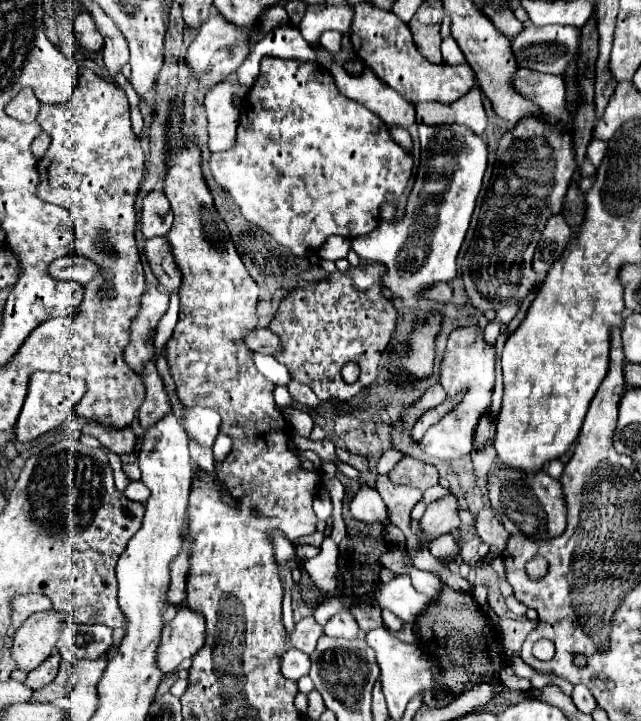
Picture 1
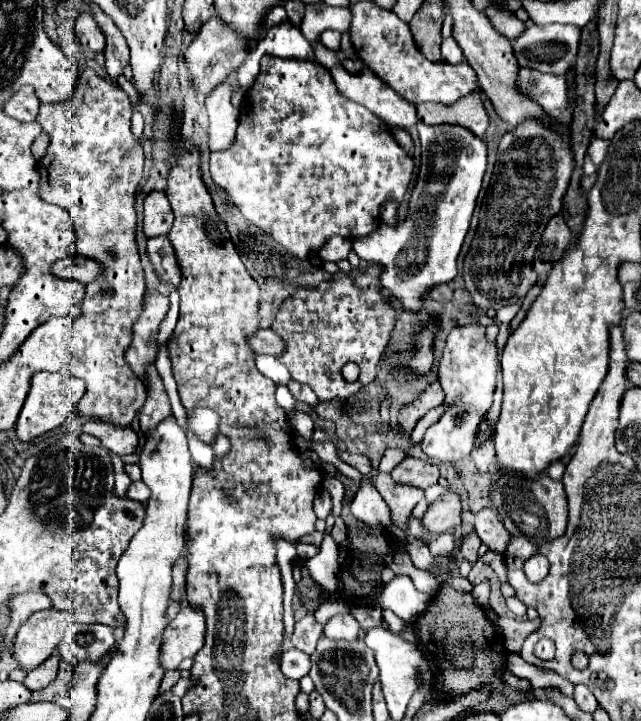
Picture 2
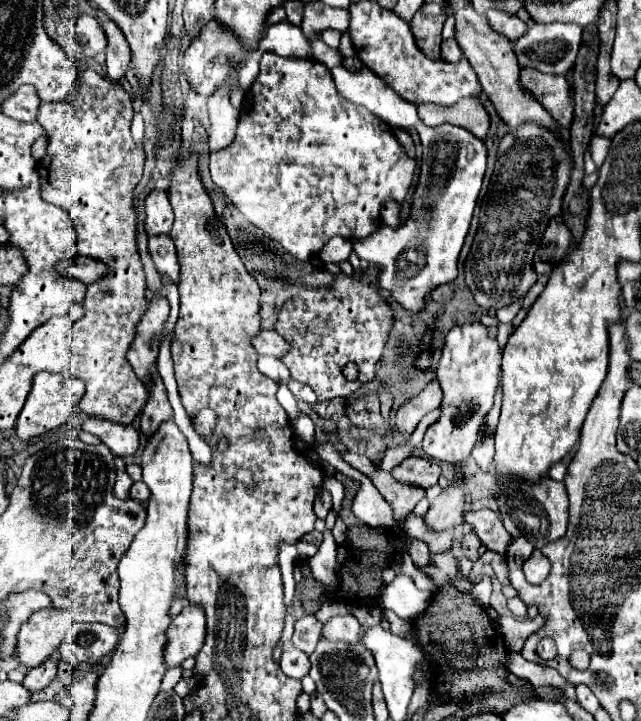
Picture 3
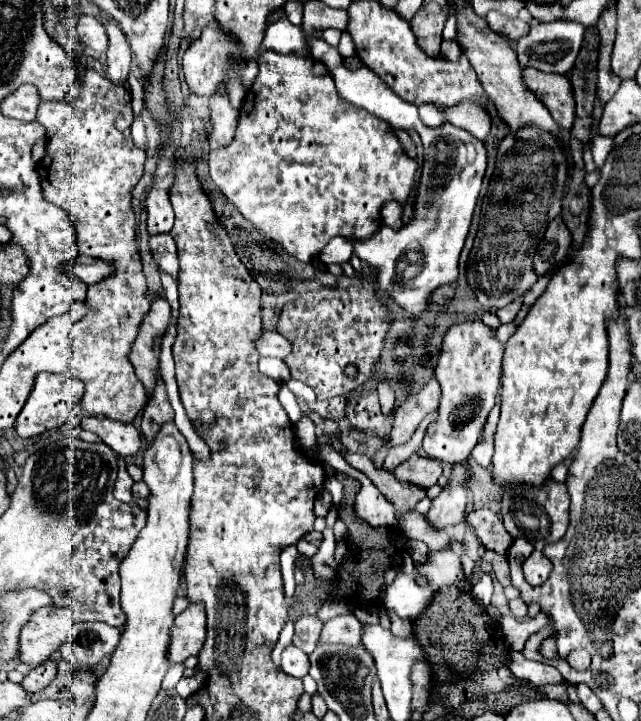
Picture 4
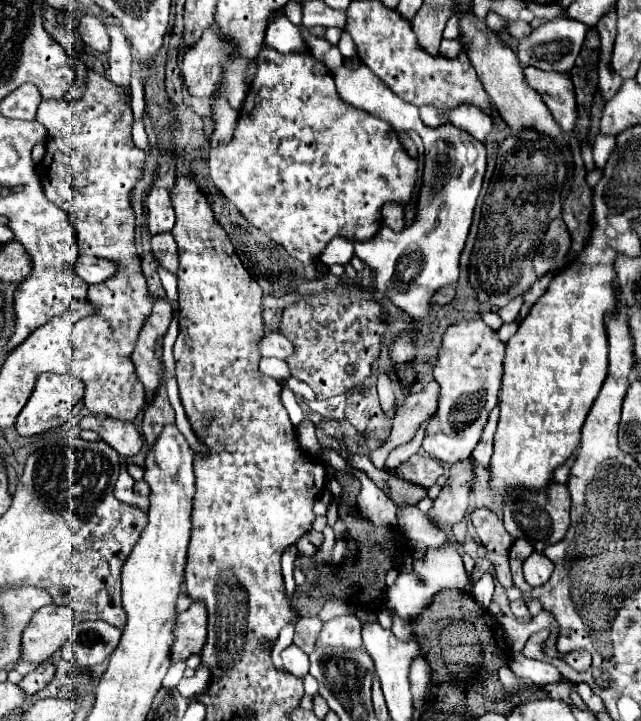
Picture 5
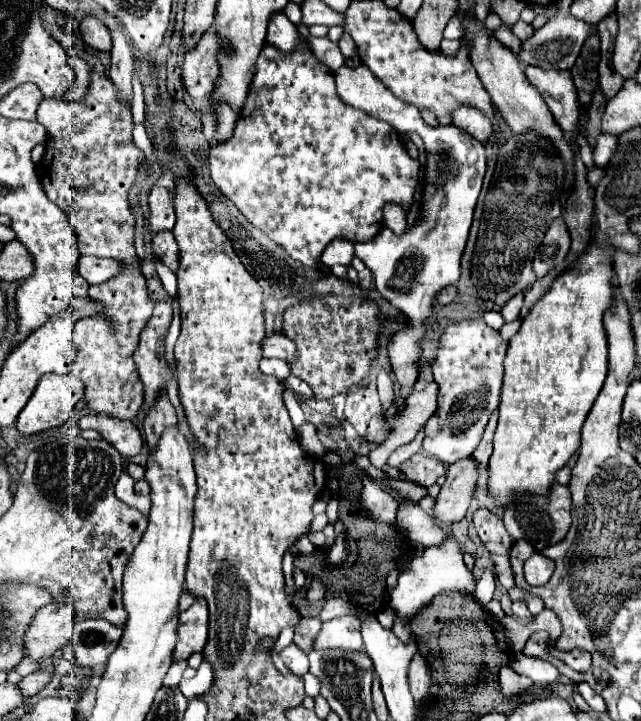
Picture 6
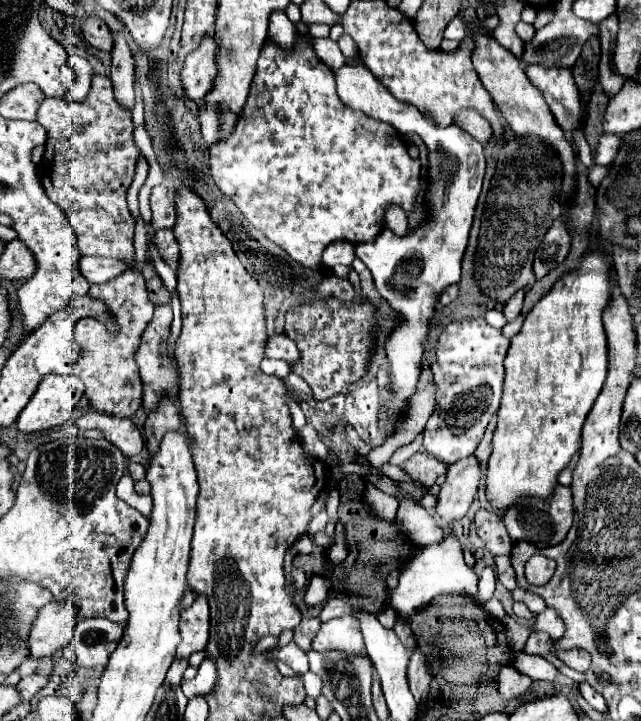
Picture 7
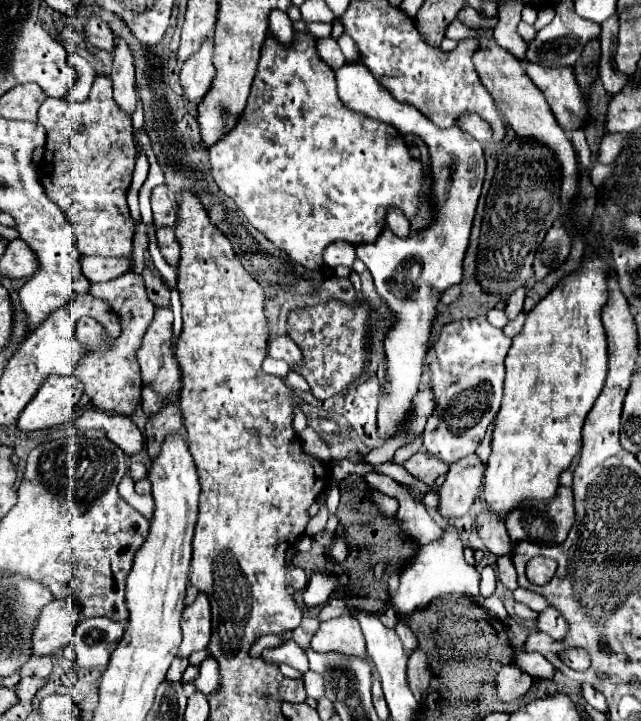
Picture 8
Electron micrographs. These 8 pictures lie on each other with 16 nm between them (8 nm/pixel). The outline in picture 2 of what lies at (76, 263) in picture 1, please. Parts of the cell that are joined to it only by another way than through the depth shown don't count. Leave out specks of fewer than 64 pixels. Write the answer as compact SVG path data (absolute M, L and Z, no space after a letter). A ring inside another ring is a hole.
M74 256L74 258L58 260L52 266L52 272L60 278L74 278L74 280L80 280L82 284L88 284L96 276L100 276L100 272L104 272L104 266L98 264L96 260L88 260L84 256Z

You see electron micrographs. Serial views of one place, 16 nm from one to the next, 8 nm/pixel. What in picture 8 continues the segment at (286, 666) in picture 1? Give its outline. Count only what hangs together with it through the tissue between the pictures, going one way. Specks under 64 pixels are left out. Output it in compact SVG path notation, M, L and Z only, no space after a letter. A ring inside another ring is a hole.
M290 640L290 644L266 648L262 652L262 656L264 656L264 660L268 660L268 664L288 664L300 672L308 670L308 658L306 658L304 650L294 640Z

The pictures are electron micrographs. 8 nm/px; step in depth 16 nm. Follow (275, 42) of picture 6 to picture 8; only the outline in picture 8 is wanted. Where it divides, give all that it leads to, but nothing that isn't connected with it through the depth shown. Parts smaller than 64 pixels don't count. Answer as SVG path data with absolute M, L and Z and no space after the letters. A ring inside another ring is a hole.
M282 10L270 12L270 32L286 46L294 40L294 26L286 12L282 12Z

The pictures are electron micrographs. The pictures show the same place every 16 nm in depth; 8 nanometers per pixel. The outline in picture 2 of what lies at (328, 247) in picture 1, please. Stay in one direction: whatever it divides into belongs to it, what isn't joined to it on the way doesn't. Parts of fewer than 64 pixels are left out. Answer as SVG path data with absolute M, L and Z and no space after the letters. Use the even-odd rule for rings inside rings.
M332 236L320 250L320 258L324 262L340 262L348 258L350 250L352 250L352 240L344 240L342 236Z

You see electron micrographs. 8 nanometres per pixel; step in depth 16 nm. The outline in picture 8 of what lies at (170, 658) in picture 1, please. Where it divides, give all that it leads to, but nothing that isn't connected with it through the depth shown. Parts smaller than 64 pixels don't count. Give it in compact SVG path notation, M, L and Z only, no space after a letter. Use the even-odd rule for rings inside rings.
M200 596L184 610L182 618L184 640L178 648L180 656L190 656L196 650L206 650L212 634L212 612L208 604L208 596Z

